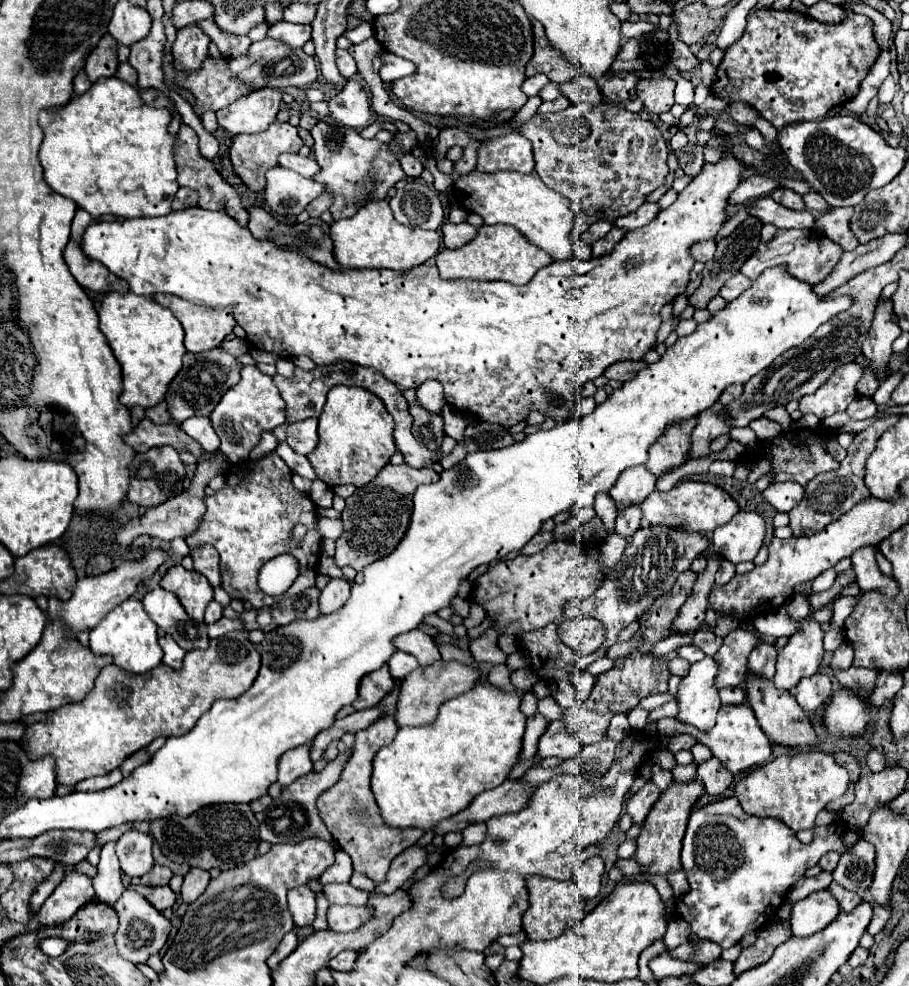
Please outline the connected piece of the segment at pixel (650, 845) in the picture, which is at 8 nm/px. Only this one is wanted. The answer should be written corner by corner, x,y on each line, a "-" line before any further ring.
691,780
687,784
671,784
655,802
651,812
645,818
645,826
637,836
637,852
635,860
641,868
641,874
669,874
681,870
681,840
685,834
685,824
695,800
703,794
703,784

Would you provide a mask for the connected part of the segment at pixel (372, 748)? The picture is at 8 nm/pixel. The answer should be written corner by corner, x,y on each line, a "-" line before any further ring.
397,682
393,686
393,690
377,704
377,708
383,710
383,716
377,718
369,728
359,730
355,734
355,746
353,752
341,772
341,778
335,786
331,786
329,790
325,790
319,800
317,800
317,808
319,808
319,816
323,818
327,830
333,834
333,838
337,840
339,848
345,850
351,860
353,860
353,868
361,874
365,874
367,878
371,878
373,882
383,882
385,874
389,870
391,860
401,854
405,848
413,846
425,832
419,828
389,828
387,824
383,824
381,816
379,816
379,808
375,804
375,798
371,794
369,788
369,780
371,780
371,760
375,756
375,752
381,746
391,744
391,740
395,738
399,726
395,724
395,712
397,712
397,696
399,696
401,684

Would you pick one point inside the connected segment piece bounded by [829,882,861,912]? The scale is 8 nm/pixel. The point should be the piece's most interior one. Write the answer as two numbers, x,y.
847,900

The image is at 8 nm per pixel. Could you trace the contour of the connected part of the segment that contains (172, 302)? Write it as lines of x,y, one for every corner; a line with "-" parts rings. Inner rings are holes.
155,294
153,300
163,308
169,308
183,324
187,352
213,350
233,332
235,318
227,312
195,306
171,294

